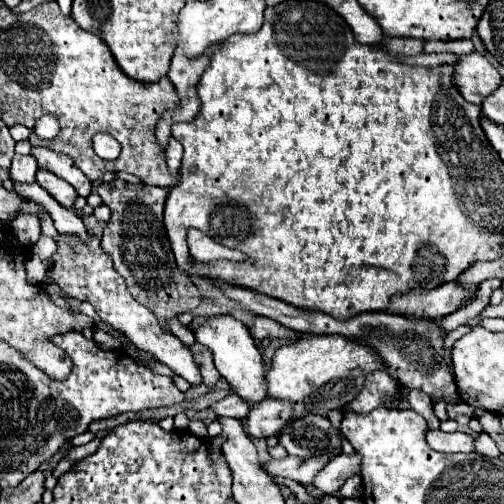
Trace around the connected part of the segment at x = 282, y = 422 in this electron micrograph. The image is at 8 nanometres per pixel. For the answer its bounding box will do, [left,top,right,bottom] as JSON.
[246,398,292,438]

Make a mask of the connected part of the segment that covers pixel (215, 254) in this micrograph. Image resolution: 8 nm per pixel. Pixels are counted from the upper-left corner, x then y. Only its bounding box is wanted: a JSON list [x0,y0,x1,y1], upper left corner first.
[188,228,246,262]

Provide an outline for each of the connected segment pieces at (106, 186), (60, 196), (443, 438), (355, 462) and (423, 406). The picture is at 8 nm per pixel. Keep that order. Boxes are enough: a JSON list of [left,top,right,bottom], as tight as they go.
[[96,178,200,324],[36,170,78,208],[426,430,474,452],[314,454,360,494],[408,389,440,428]]

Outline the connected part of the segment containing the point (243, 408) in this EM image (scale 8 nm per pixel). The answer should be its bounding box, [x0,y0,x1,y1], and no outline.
[212,394,248,418]

